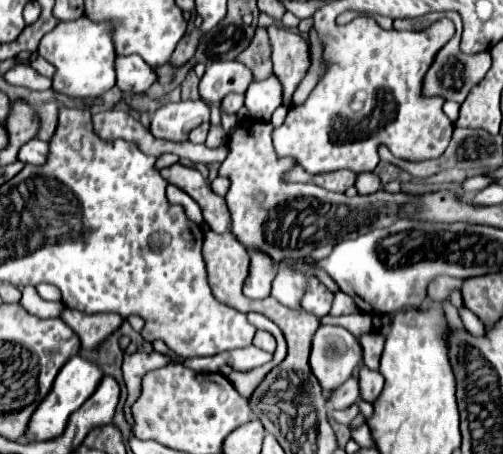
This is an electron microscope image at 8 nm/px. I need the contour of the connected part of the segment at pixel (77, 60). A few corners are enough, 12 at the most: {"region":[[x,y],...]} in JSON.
{"region":[[60,22],[38,54],[74,98],[116,84],[114,22]]}

